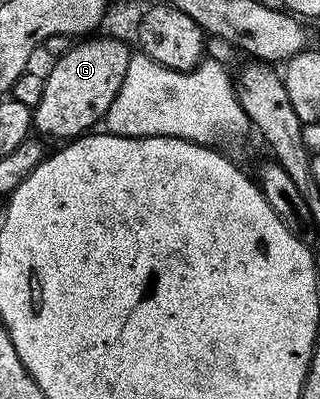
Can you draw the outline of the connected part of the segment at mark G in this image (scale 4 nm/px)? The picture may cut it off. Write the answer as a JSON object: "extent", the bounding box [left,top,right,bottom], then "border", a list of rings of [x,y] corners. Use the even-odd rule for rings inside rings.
{"extent":[32,36,132,140],"border":[[[92,36],[69,45],[67,52],[51,63],[52,71],[44,78],[44,91],[32,112],[35,133],[40,133],[41,139],[64,138],[60,140],[75,140],[89,133],[118,96],[132,55],[129,43],[107,36]]]}

